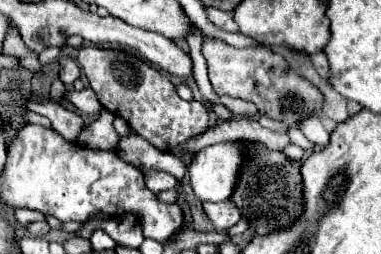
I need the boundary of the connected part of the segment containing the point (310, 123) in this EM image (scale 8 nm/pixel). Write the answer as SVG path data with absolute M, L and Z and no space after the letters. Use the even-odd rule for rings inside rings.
M319 115L307 117L307 121L301 121L301 127L299 127L299 129L305 133L305 137L307 137L309 141L317 143L321 149L327 147L327 143L329 143L329 133L323 129L323 125L321 125L321 121L319 121Z

